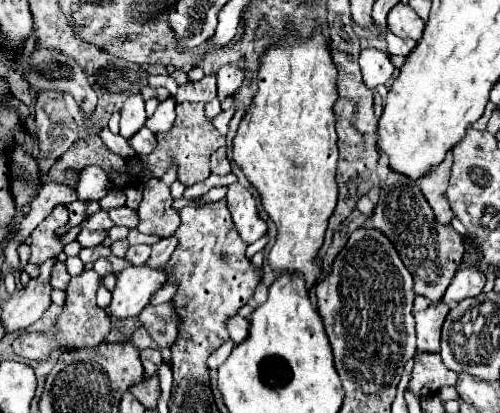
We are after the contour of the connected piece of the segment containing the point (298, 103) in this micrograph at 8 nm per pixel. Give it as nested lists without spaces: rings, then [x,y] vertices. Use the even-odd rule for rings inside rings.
[[[315,33],[307,41],[293,39],[291,43],[289,39],[283,39],[279,45],[273,45],[267,53],[263,53],[257,77],[259,91],[233,139],[233,161],[241,167],[249,183],[257,189],[265,213],[277,225],[277,241],[267,255],[269,267],[277,273],[301,273],[307,289],[311,289],[319,279],[321,265],[315,259],[323,245],[327,221],[337,203],[335,165],[339,151],[333,115],[333,103],[337,101],[335,81],[337,67],[331,61],[329,47],[321,33]]]

